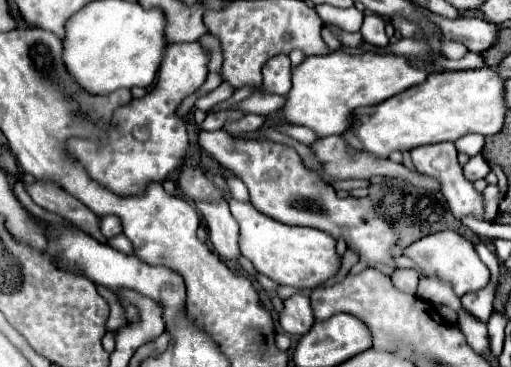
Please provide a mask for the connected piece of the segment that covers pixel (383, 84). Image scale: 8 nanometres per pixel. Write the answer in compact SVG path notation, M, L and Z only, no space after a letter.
M332 52L326 56L306 56L302 64L292 68L292 88L284 96L286 104L280 108L280 112L288 124L306 126L318 138L324 138L330 134L346 132L352 122L352 110L360 106L380 104L386 98L400 94L424 80L426 72L412 68L400 56L348 56L342 52Z

